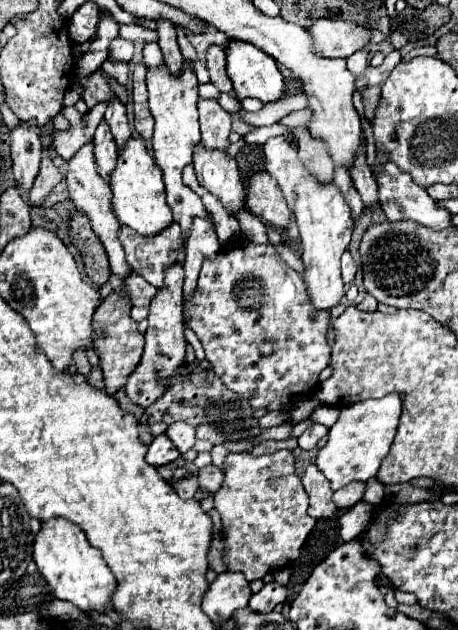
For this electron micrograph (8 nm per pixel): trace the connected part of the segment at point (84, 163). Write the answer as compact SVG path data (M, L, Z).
M85 144L80 150L75 153L75 156L68 161L67 169L67 186L69 186L69 192L71 192L71 200L75 204L77 210L85 212L87 218L91 220L91 226L93 226L93 232L101 238L105 250L107 250L107 256L109 256L109 266L111 266L111 272L117 276L117 278L127 278L131 276L131 266L127 264L125 260L125 254L123 254L123 246L119 242L119 228L121 228L121 222L117 220L115 212L113 212L113 206L111 206L111 188L109 184L97 174L97 168L95 168L95 158L93 158L93 152L91 152L91 144Z

